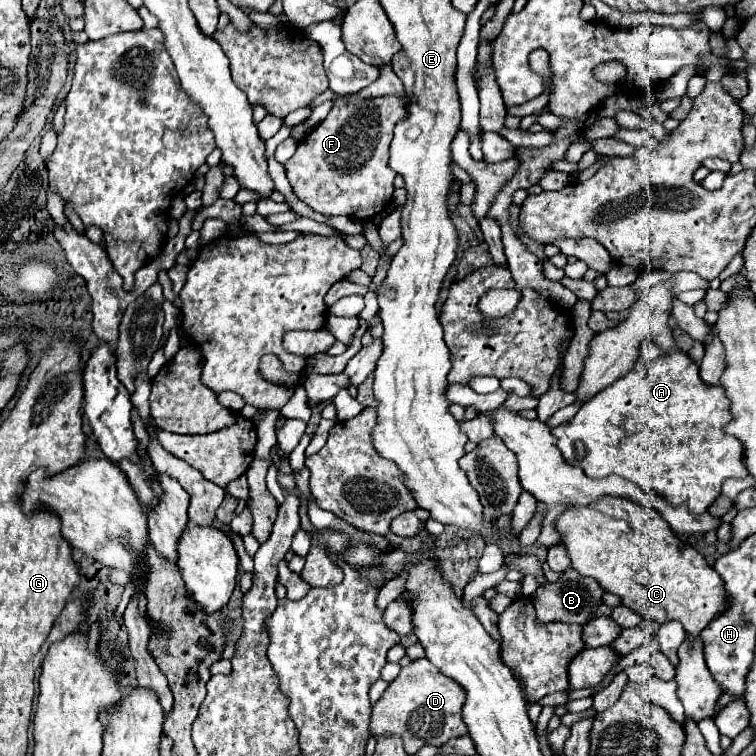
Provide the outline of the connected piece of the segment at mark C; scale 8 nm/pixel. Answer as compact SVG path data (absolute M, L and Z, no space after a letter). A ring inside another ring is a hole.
M602 496L586 506L568 506L556 518L554 526L562 536L562 544L572 560L574 570L578 570L584 576L596 578L598 584L604 590L616 594L624 606L658 624L668 620L678 620L684 626L686 636L694 638L700 634L702 628L708 626L708 622L714 616L720 614L720 610L724 610L726 598L724 598L722 578L704 560L700 552L696 552L692 546L682 542L668 528L668 522L650 508L644 508L622 496Z

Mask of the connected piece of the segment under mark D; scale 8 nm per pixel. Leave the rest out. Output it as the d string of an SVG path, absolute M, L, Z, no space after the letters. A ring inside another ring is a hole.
M426 658L414 660L400 670L398 678L390 682L382 698L372 706L370 734L380 738L400 736L404 742L404 750L408 754L414 754L424 744L440 746L446 740L464 736L468 732L460 716L462 704L464 704L464 690L452 678L446 678Z

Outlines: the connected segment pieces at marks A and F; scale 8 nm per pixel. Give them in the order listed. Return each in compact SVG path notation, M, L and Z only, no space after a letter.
M644 340L632 372L598 392L590 402L584 402L578 414L570 422L554 428L552 434L558 438L564 460L572 466L580 466L590 478L618 474L638 484L644 492L658 492L670 506L686 504L692 514L702 514L720 496L720 486L726 478L748 476L742 442L724 432L724 426L730 420L730 400L724 388L706 384L686 352L666 352Z
M398 96L370 100L334 100L326 120L300 140L296 154L286 162L286 176L294 194L314 212L372 220L392 200L394 170L388 166L394 126L408 116Z

